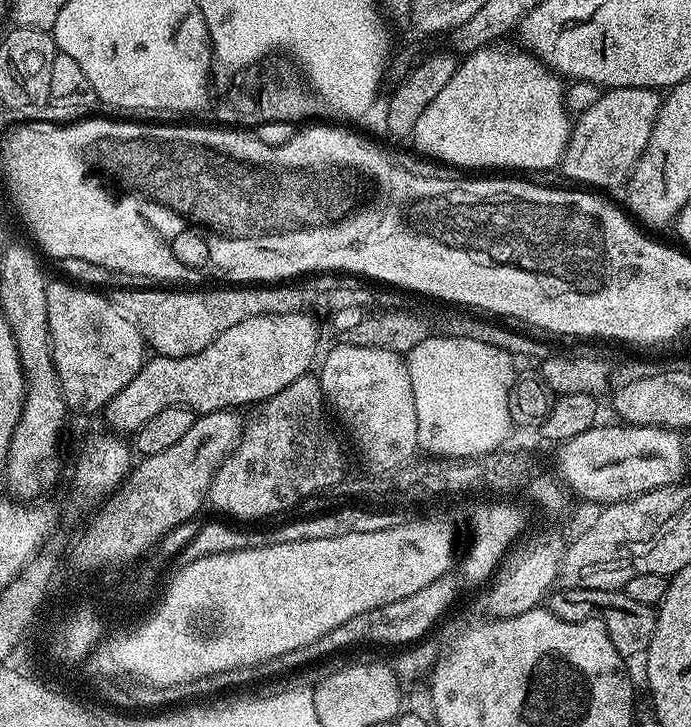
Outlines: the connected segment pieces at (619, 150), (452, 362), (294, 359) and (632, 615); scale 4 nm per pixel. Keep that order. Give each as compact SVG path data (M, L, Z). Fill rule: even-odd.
M610 88L604 91L601 91L600 97L598 98L598 102L594 102L594 106L590 106L590 110L586 110L585 112L579 113L575 117L574 125L572 129L572 137L568 142L568 150L565 153L565 156L562 161L562 172L568 180L577 180L577 185L580 186L591 186L596 190L604 190L600 188L616 188L619 186L627 185L628 178L631 176L632 171L634 170L634 166L638 162L640 158L642 158L642 154L646 150L646 146L650 142L650 134L654 130L654 126L656 125L656 119L658 118L658 114L660 113L660 105L662 103L662 96L659 91L655 88Z
M430 334L414 350L406 354L406 363L408 373L410 374L410 386L414 390L414 410L418 410L418 445L429 457L436 456L480 456L487 452L497 451L500 444L508 436L508 431L513 431L514 425L510 418L510 390L512 383L515 382L518 375L518 369L515 368L514 357L504 349L487 345L486 342L474 341L471 337L454 337L447 334Z
M304 314L287 316L255 316L246 318L246 322L238 322L238 326L230 326L226 334L218 334L210 346L198 354L190 354L186 358L170 358L153 355L145 359L144 365L118 390L114 398L103 408L102 417L116 432L135 434L139 428L146 426L154 414L166 410L170 406L184 406L197 414L213 412L224 408L243 408L248 404L262 404L265 400L280 393L282 389L307 375L316 356L316 324Z
M560 586L547 597L546 607L562 622L586 622L600 620L610 634L610 642L620 652L621 656L631 658L647 653L656 629L656 608L642 606L642 602L633 602L626 598L623 590L590 590L589 588L570 588Z

